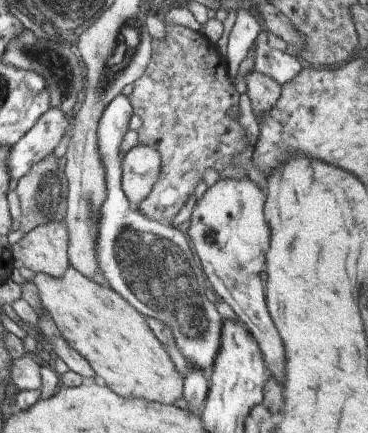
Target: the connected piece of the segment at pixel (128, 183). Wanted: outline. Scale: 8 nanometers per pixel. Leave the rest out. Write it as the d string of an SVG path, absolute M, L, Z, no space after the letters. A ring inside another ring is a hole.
M136 143L121 153L120 186L130 202L141 201L155 184L159 175L160 155L156 147Z

